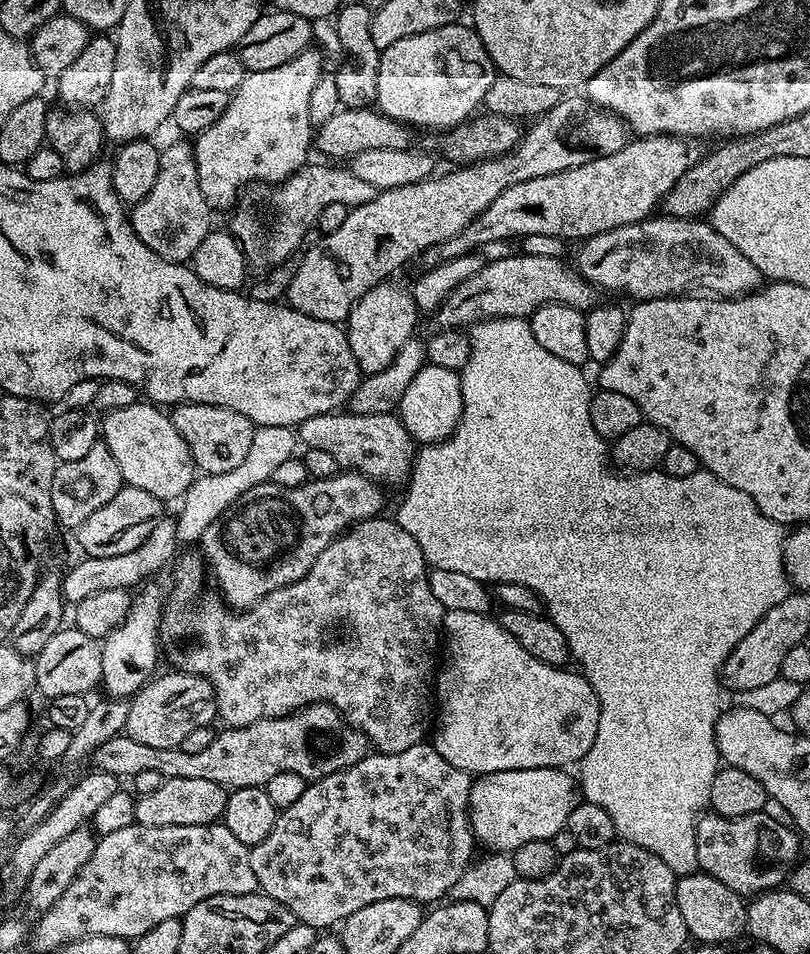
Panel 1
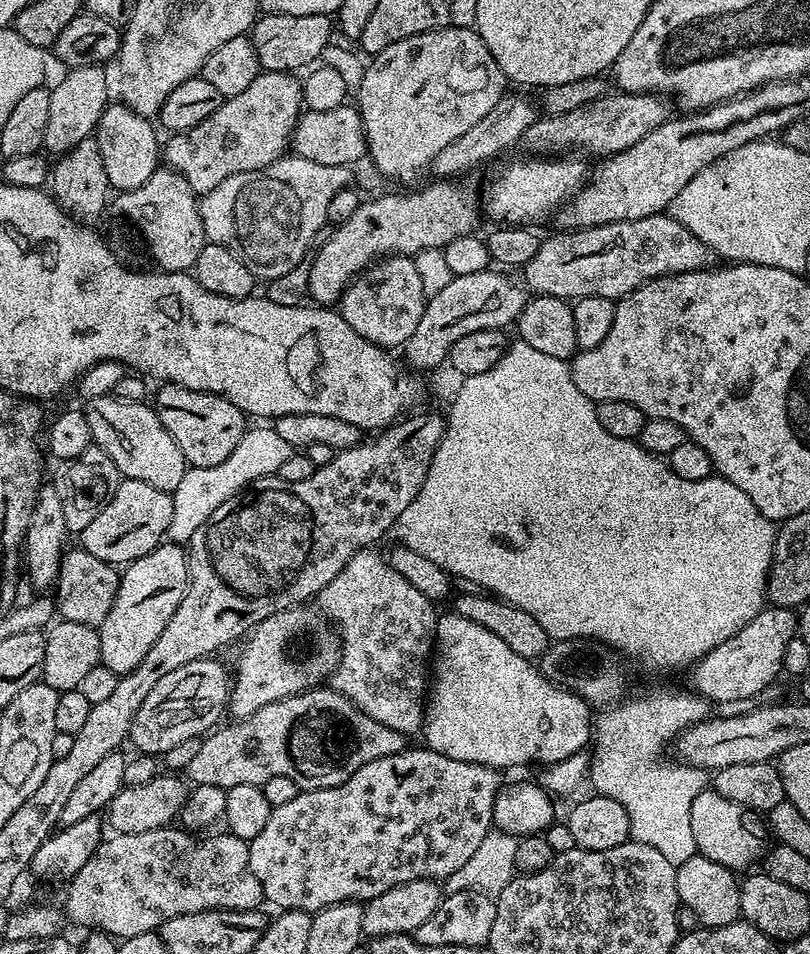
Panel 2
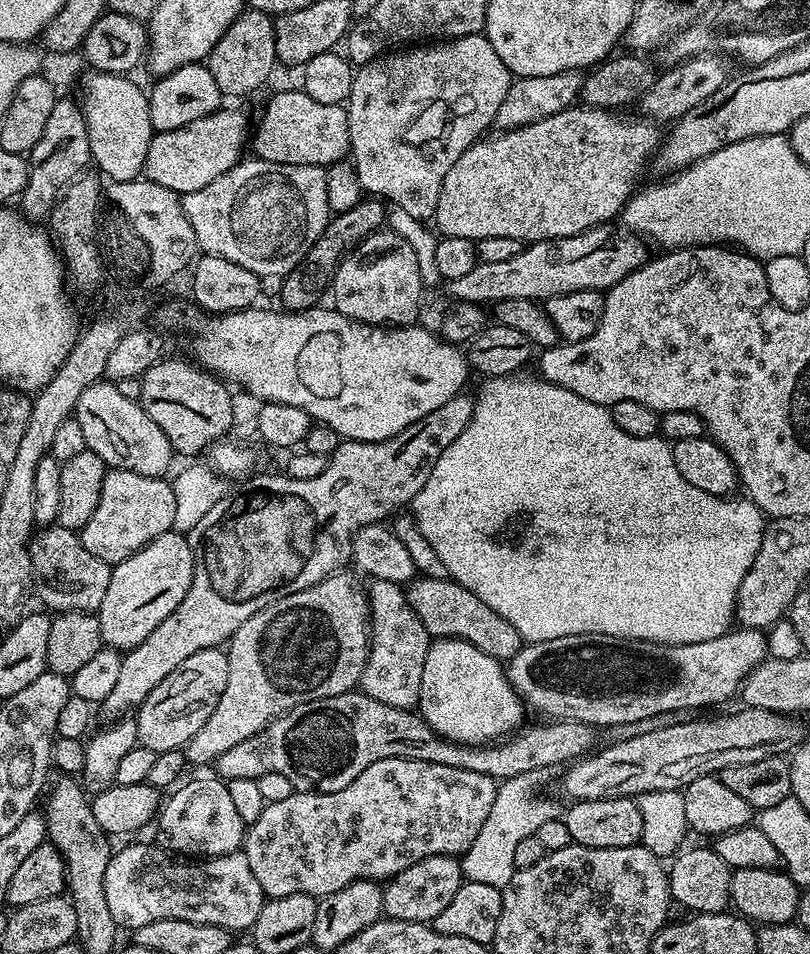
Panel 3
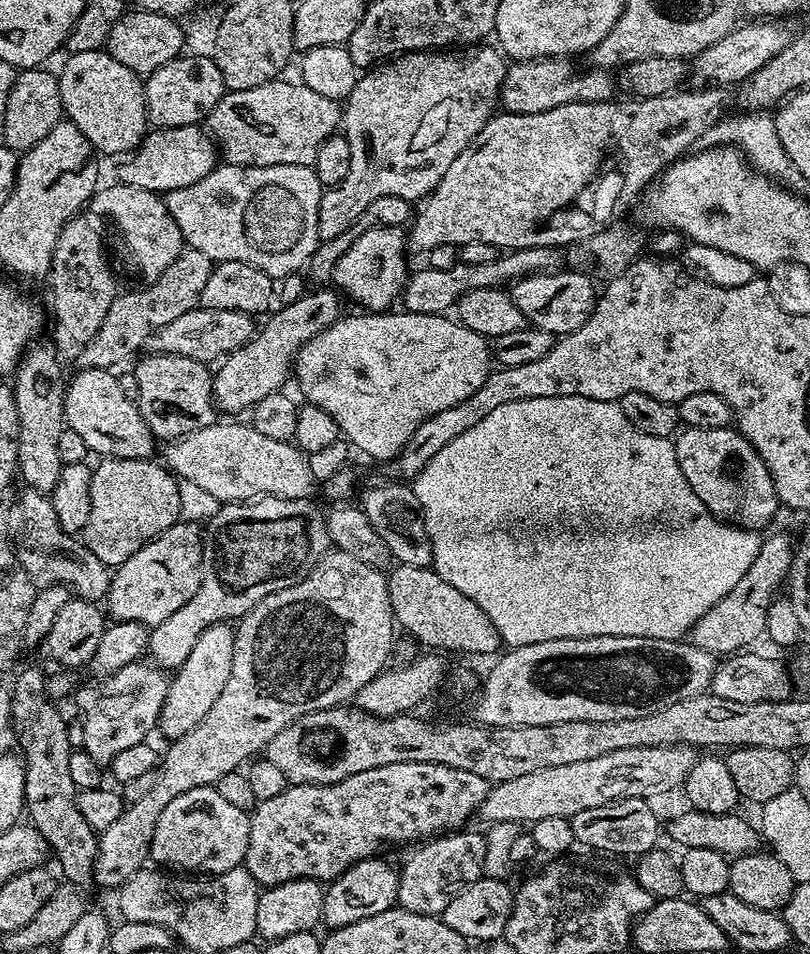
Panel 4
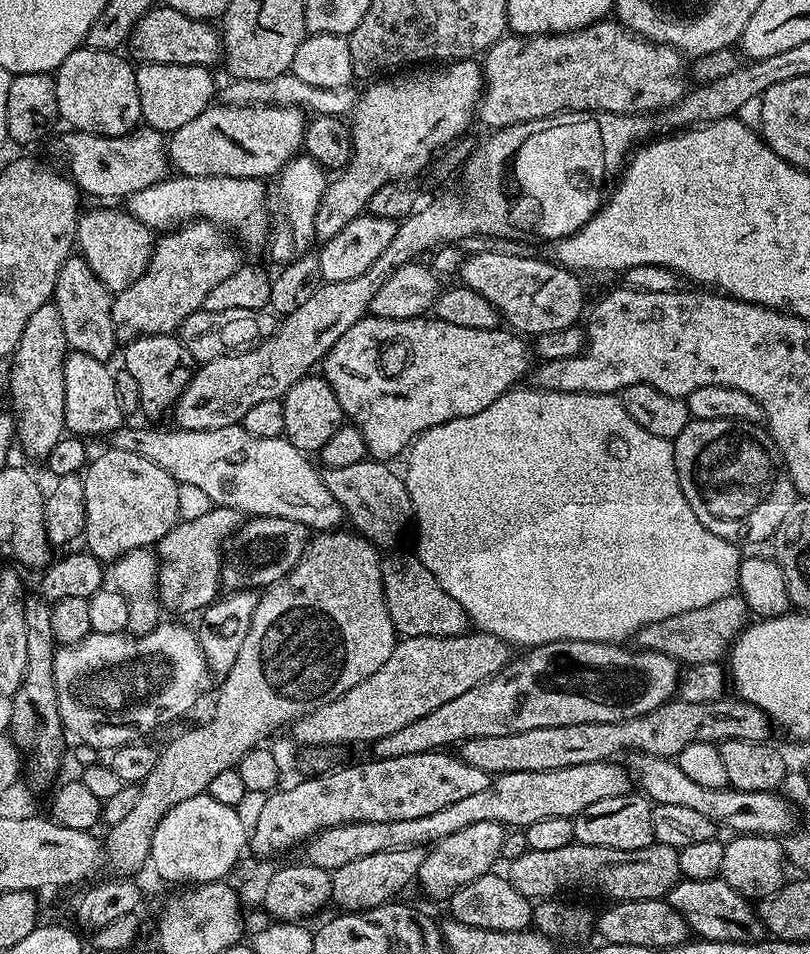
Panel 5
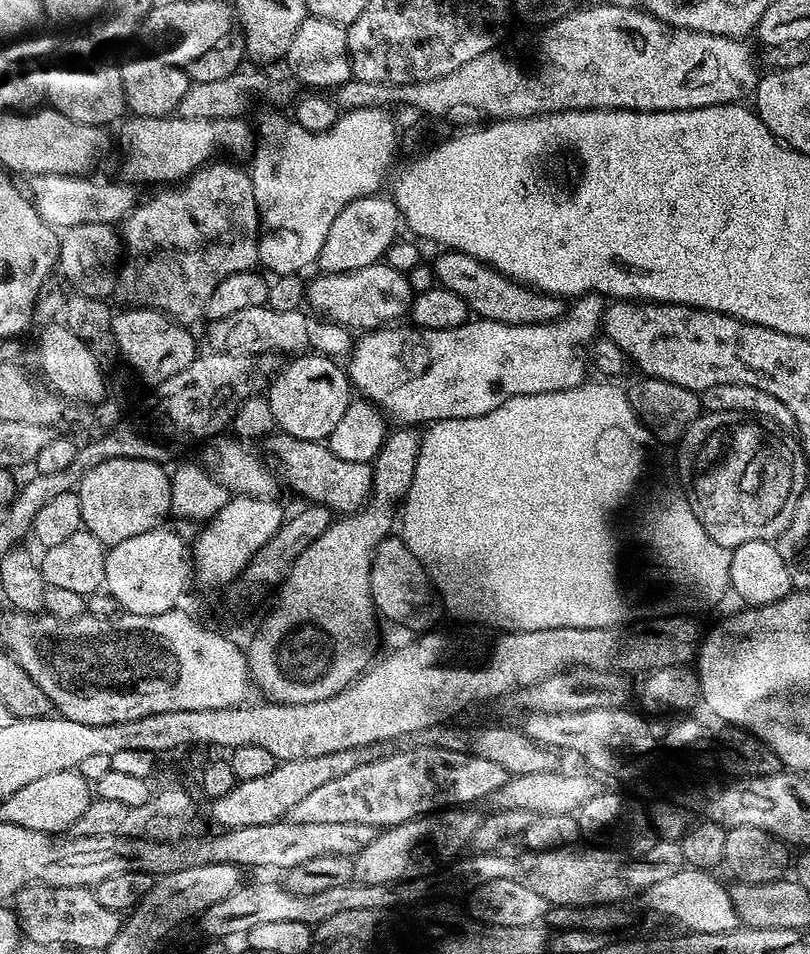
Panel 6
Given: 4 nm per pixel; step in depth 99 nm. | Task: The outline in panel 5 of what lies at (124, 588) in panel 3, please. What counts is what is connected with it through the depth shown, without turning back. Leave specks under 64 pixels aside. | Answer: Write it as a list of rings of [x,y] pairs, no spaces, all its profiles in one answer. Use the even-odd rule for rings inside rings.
[[[213,506],[198,518],[180,520],[160,539],[158,599],[167,611],[169,608],[172,612],[196,614],[217,599],[222,588],[220,583],[222,549],[241,523],[241,513],[234,509]]]

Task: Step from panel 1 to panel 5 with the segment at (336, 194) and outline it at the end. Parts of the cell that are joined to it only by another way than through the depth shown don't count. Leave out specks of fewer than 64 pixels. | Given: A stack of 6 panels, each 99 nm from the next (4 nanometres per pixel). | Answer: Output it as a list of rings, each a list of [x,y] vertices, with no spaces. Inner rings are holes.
[[[174,174],[165,177],[165,180],[155,183],[154,186],[148,186],[145,190],[136,191],[132,196],[127,197],[126,208],[132,216],[138,218],[148,228],[158,232],[179,227],[181,224],[189,223],[194,219],[201,219],[226,229],[238,240],[240,238],[252,248],[263,247],[266,242],[264,223],[268,216],[268,188],[261,180],[238,179],[229,176],[182,176]]]

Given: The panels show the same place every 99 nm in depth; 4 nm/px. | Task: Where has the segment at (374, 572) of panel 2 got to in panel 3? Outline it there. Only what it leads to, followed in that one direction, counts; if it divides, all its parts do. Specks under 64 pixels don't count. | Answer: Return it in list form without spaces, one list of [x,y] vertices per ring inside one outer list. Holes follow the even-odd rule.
[[[373,579],[367,585],[366,595],[370,613],[370,643],[359,687],[367,696],[386,706],[415,709],[420,703],[422,666],[426,666],[426,650],[430,643],[426,626],[422,626],[422,618],[414,614],[407,591],[401,585]]]

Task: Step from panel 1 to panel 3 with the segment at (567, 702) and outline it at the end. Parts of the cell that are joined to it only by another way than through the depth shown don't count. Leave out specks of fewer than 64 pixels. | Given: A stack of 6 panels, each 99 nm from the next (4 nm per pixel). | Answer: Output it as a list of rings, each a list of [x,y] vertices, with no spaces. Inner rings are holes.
[[[442,636],[433,639],[426,650],[418,711],[444,740],[459,744],[490,744],[517,731],[525,723],[526,705],[512,689],[501,661],[470,642]]]

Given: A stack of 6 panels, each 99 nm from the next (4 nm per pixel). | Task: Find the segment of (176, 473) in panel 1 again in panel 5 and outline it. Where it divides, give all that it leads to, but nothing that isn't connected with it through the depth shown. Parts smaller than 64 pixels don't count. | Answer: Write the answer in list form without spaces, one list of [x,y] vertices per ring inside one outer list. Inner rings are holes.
[[[69,351],[68,357],[64,360],[64,385],[66,386],[66,410],[64,411],[64,427],[69,433],[77,434],[82,438],[88,436],[107,437],[109,433],[123,425],[126,414],[118,406],[118,394],[114,394],[114,382],[116,377],[113,369],[108,369],[109,365],[98,358],[90,358],[90,354]]]

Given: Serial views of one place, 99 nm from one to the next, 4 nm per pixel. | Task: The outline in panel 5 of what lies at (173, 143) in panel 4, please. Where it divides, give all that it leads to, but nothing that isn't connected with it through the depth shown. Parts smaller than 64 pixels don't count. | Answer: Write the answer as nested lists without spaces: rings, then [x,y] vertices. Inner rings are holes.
[[[147,126],[137,127],[126,133],[125,136],[99,136],[93,132],[77,132],[64,130],[60,137],[52,144],[52,152],[64,163],[63,171],[67,173],[73,184],[81,193],[92,196],[101,196],[101,201],[112,202],[115,196],[127,198],[136,191],[145,190],[148,186],[160,183],[169,175],[168,149],[166,147],[165,133]]]

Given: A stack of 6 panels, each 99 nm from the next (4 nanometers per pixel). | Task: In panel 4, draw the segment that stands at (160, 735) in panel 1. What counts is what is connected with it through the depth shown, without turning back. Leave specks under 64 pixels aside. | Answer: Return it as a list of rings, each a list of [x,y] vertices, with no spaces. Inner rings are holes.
[[[229,623],[215,624],[207,627],[199,636],[198,642],[190,652],[190,657],[175,671],[169,681],[166,702],[160,711],[159,731],[168,740],[173,740],[189,733],[194,726],[202,722],[202,718],[222,692],[226,681],[230,678],[234,660],[235,629]]]

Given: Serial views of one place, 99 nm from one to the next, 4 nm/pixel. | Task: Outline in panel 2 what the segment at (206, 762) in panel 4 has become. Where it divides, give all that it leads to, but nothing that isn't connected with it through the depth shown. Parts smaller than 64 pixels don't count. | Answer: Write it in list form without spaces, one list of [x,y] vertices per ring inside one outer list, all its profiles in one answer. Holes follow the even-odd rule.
[[[312,606],[283,608],[247,633],[227,700],[227,711],[233,712],[233,717],[254,714],[254,710],[262,710],[270,702],[297,696],[331,677],[340,661],[340,637],[315,607],[308,607]]]

